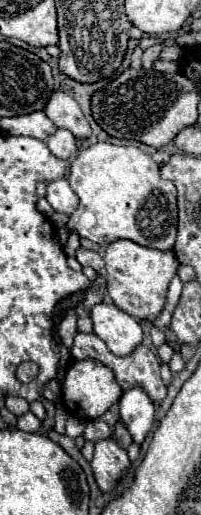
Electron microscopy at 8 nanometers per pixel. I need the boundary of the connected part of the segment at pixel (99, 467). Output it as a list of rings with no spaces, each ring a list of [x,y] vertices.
[[[108,438],[108,440],[96,442],[96,452],[90,466],[98,488],[102,492],[112,492],[114,486],[128,472],[130,460],[128,460],[128,454],[112,438]]]

